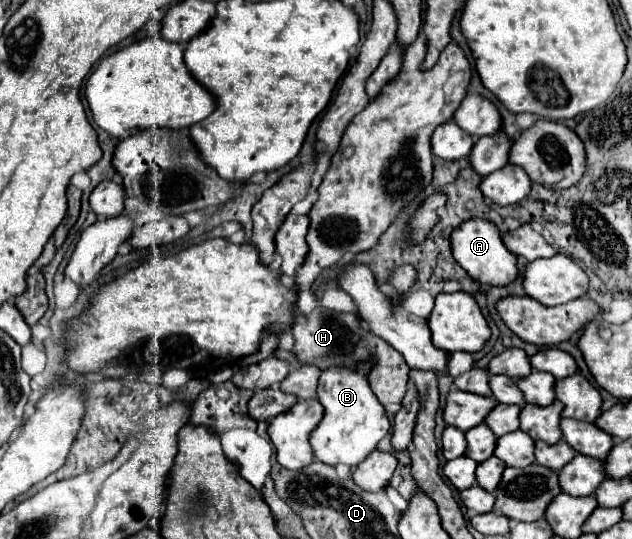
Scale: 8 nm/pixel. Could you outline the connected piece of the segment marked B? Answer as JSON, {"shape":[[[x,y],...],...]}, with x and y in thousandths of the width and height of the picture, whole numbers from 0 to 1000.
{"shape":[[[570,679],[566,686],[519,683],[506,698],[503,742],[513,753],[513,776],[494,798],[491,824],[497,846],[519,865],[532,861],[566,865],[617,798],[608,753],[592,735],[579,698],[582,690],[576,679]]]}

